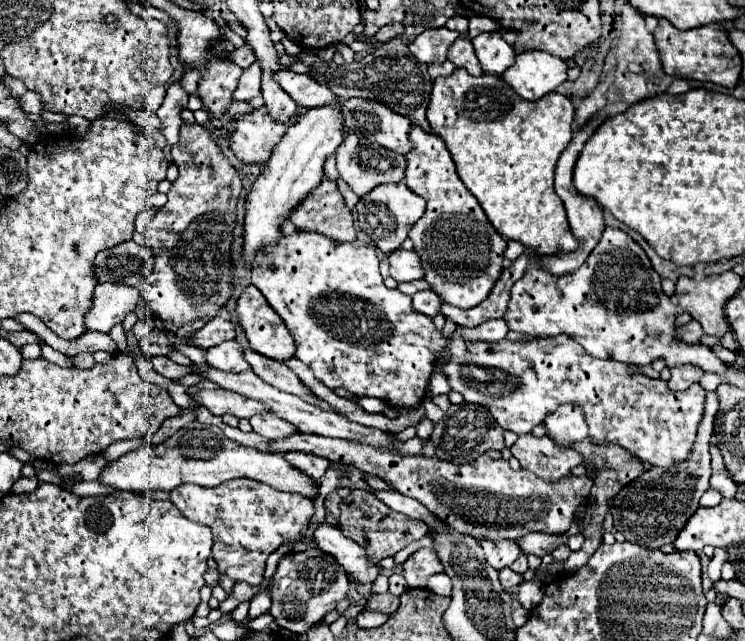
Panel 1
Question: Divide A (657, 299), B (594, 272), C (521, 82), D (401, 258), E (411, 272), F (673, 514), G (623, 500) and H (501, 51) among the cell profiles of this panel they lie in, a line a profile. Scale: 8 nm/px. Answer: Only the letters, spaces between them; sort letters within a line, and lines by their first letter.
A B
C
D E
F G
H

